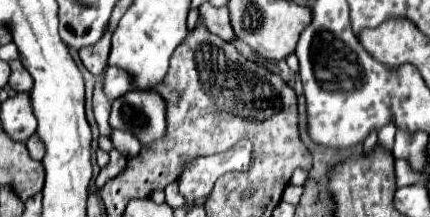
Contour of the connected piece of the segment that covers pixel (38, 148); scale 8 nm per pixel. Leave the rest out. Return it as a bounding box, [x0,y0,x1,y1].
[26,135,45,161]

